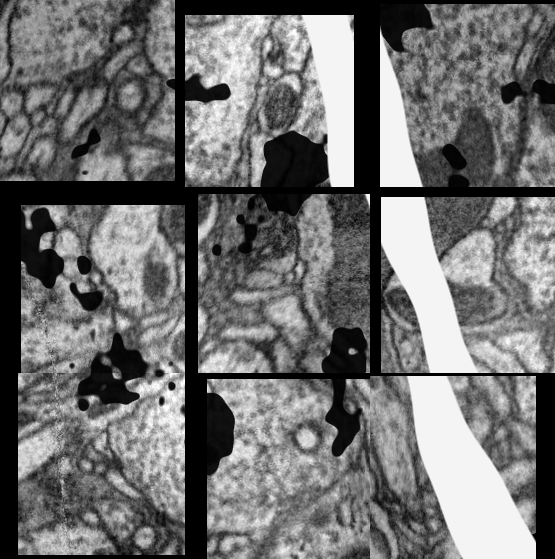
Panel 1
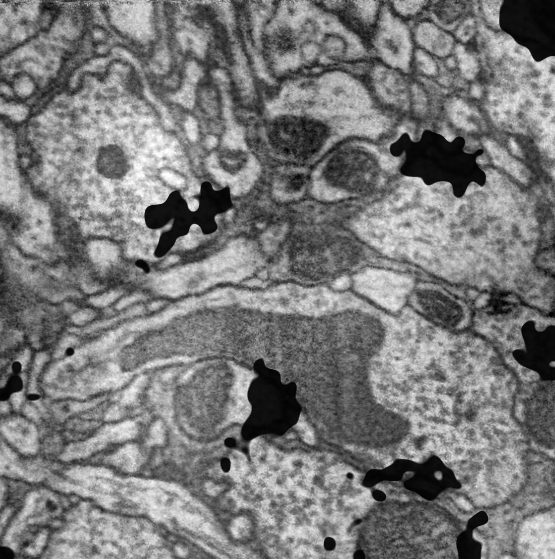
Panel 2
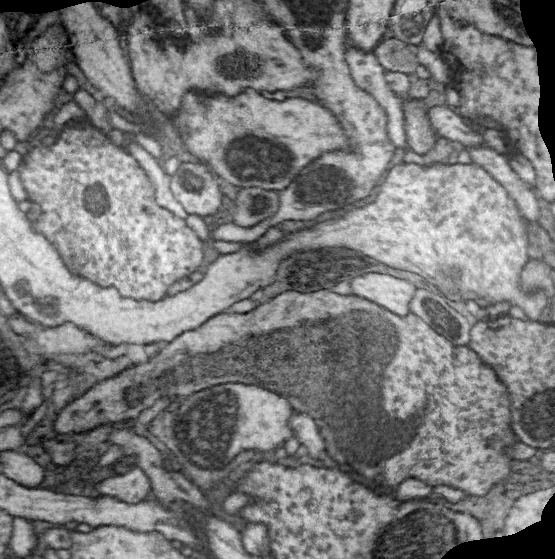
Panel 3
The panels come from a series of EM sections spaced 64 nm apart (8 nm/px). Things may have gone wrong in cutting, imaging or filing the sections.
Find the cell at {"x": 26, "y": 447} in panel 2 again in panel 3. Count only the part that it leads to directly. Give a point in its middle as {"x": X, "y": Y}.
{"x": 19, "y": 468}

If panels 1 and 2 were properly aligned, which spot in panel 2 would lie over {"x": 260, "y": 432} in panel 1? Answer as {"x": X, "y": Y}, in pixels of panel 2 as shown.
{"x": 122, "y": 217}

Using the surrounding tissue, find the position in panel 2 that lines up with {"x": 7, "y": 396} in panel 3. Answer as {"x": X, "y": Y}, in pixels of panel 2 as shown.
{"x": 2, "y": 340}

